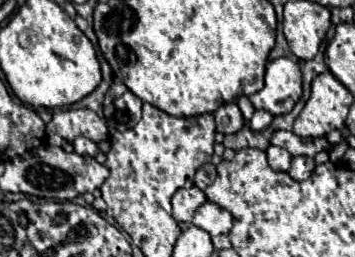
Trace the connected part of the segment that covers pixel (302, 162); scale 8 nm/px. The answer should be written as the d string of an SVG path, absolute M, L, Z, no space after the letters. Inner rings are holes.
M294 157L292 167L290 167L288 173L296 181L306 181L312 171L314 171L314 159L310 159L310 157Z

